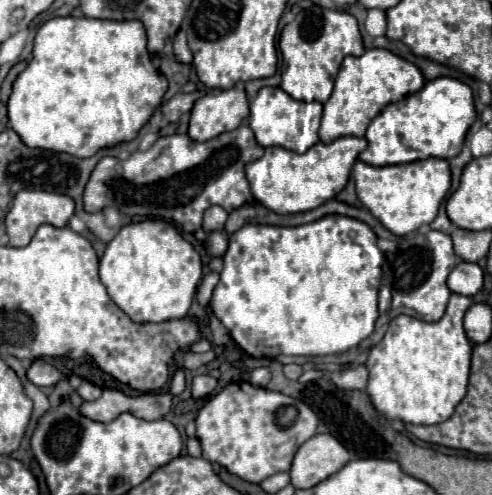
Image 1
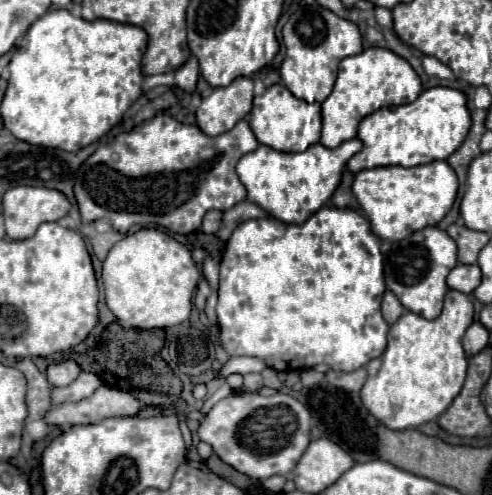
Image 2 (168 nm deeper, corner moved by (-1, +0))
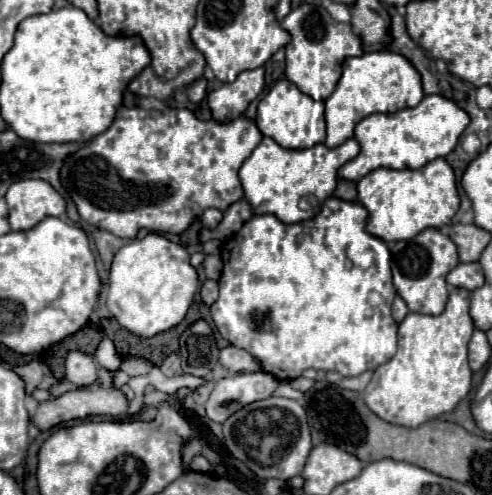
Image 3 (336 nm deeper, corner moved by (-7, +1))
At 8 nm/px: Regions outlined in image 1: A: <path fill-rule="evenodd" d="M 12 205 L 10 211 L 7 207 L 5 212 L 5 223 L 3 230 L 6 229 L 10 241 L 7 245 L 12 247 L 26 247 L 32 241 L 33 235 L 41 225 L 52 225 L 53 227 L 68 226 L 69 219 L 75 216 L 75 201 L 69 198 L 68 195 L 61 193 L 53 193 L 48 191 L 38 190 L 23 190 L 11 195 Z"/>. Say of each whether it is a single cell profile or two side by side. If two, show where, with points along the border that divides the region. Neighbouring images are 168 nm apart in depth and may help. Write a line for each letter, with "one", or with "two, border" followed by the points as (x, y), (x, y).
A: one

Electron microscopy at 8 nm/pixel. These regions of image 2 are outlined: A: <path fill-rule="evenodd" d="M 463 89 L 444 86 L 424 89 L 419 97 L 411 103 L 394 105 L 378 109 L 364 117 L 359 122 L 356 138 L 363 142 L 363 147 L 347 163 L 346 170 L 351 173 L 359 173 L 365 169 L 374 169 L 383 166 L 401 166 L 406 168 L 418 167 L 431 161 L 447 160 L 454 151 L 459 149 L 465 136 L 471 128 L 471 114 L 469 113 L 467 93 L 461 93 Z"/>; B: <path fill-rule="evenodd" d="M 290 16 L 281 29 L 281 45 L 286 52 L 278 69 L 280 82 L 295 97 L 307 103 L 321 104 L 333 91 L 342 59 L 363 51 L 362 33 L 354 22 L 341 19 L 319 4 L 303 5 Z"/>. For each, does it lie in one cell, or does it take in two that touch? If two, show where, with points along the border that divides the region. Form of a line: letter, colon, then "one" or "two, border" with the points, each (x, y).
A: one
B: one

